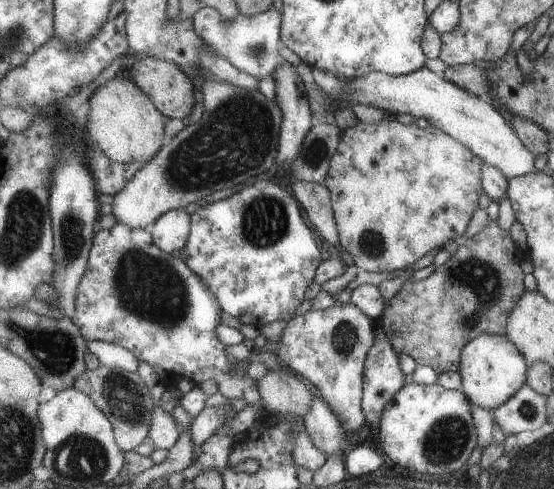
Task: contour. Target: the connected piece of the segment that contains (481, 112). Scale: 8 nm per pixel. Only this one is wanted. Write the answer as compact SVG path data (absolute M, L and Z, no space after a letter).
M421 68L407 75L394 76L383 72L371 72L345 83L348 90L343 97L334 99L309 78L307 95L311 107L320 106L335 111L336 108L351 103L367 103L391 114L408 113L415 117L424 117L429 123L449 135L457 138L463 145L469 146L487 164L498 167L510 180L535 171L535 154L527 149L514 129L510 129L505 117L499 113L490 100L474 96L469 91L443 79L440 74L429 68Z

